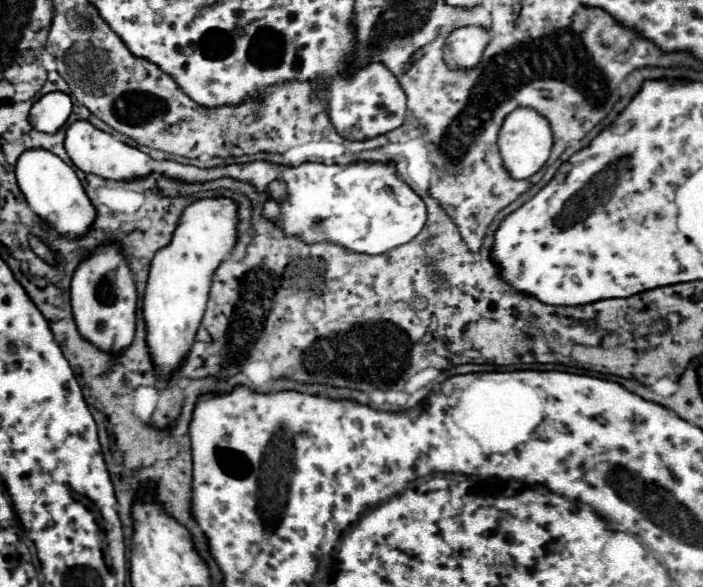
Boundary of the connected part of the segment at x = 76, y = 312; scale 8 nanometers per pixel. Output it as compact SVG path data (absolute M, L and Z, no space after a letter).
M105 245L101 253L93 253L89 261L83 261L71 281L71 305L77 331L85 341L109 355L121 355L135 335L135 305L137 293L133 275L125 269L125 261Z

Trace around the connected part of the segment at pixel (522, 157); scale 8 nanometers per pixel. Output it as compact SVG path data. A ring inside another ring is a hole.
M515 109L513 113L509 113L509 117L505 117L501 125L497 139L503 165L513 179L527 179L535 175L549 159L551 145L553 145L553 135L549 123L539 113L533 113L533 109Z

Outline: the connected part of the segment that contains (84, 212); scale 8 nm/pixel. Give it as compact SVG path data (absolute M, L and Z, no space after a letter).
M29 149L19 157L15 175L17 175L17 183L23 191L29 207L45 223L49 223L61 237L83 239L91 231L91 225L97 219L97 211L95 211L93 203L89 201L73 167L63 163L57 155L53 155L45 149Z

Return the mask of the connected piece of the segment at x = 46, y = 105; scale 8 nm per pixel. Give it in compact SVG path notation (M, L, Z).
M47 93L43 95L29 113L29 123L33 125L33 129L41 131L41 133L55 133L59 131L67 117L71 115L71 99L65 93Z

